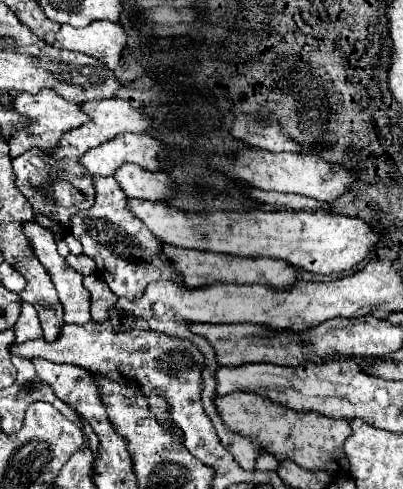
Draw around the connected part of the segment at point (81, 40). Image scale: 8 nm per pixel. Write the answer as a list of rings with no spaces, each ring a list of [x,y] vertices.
[[[99,20],[85,28],[63,24],[55,40],[57,48],[89,54],[105,62],[111,70],[119,66],[125,44],[127,44],[127,34],[123,26],[109,20]]]

